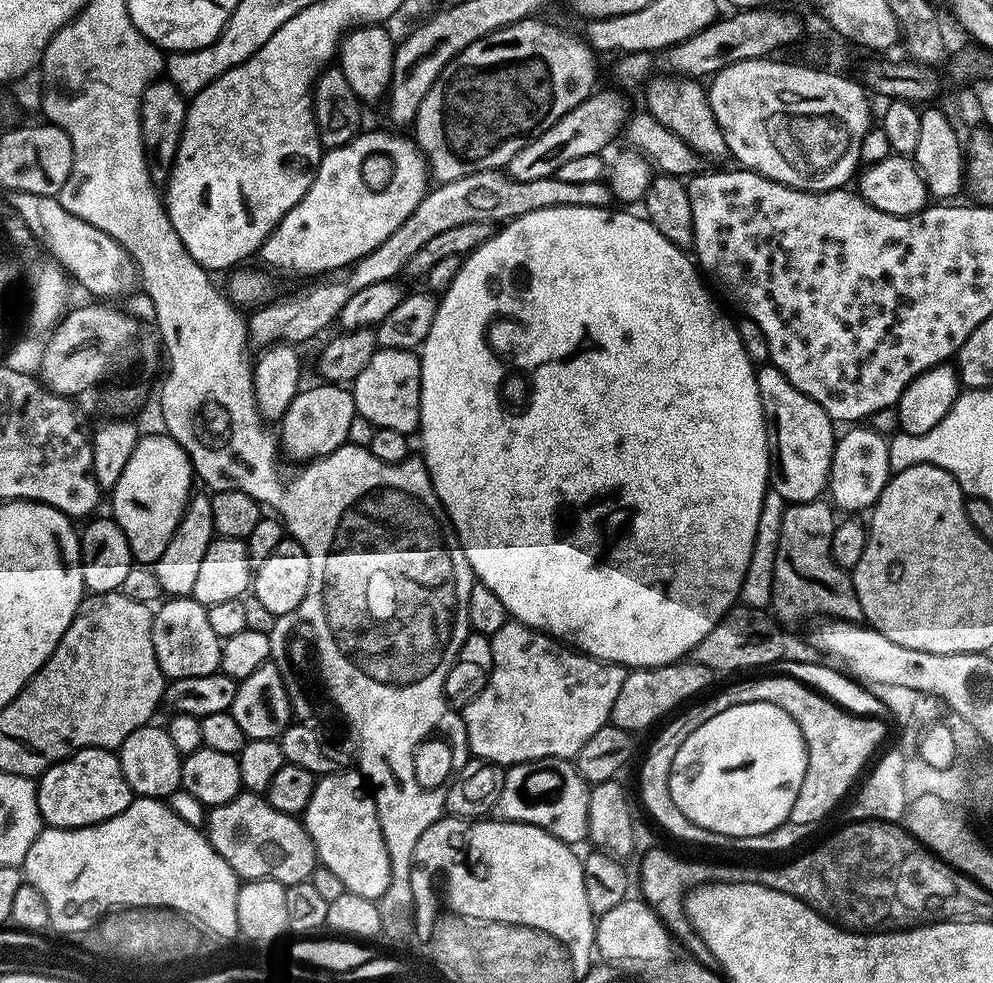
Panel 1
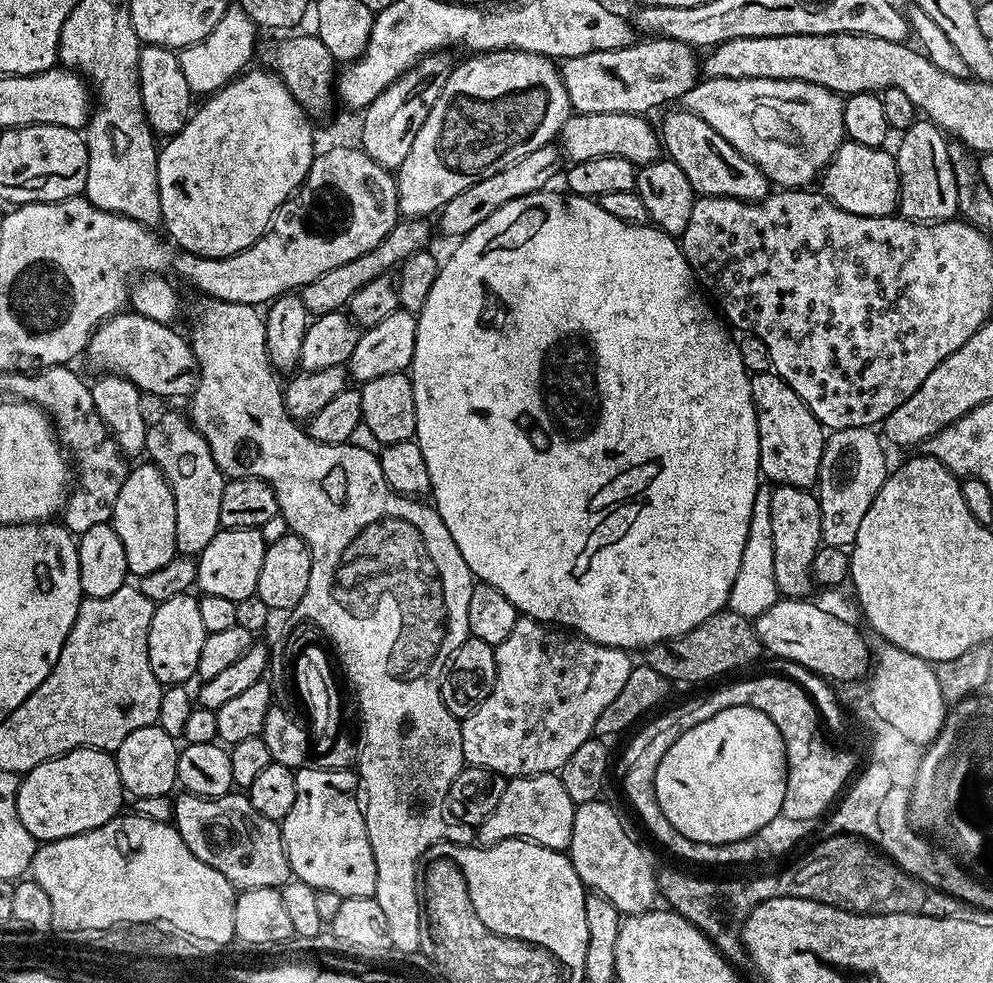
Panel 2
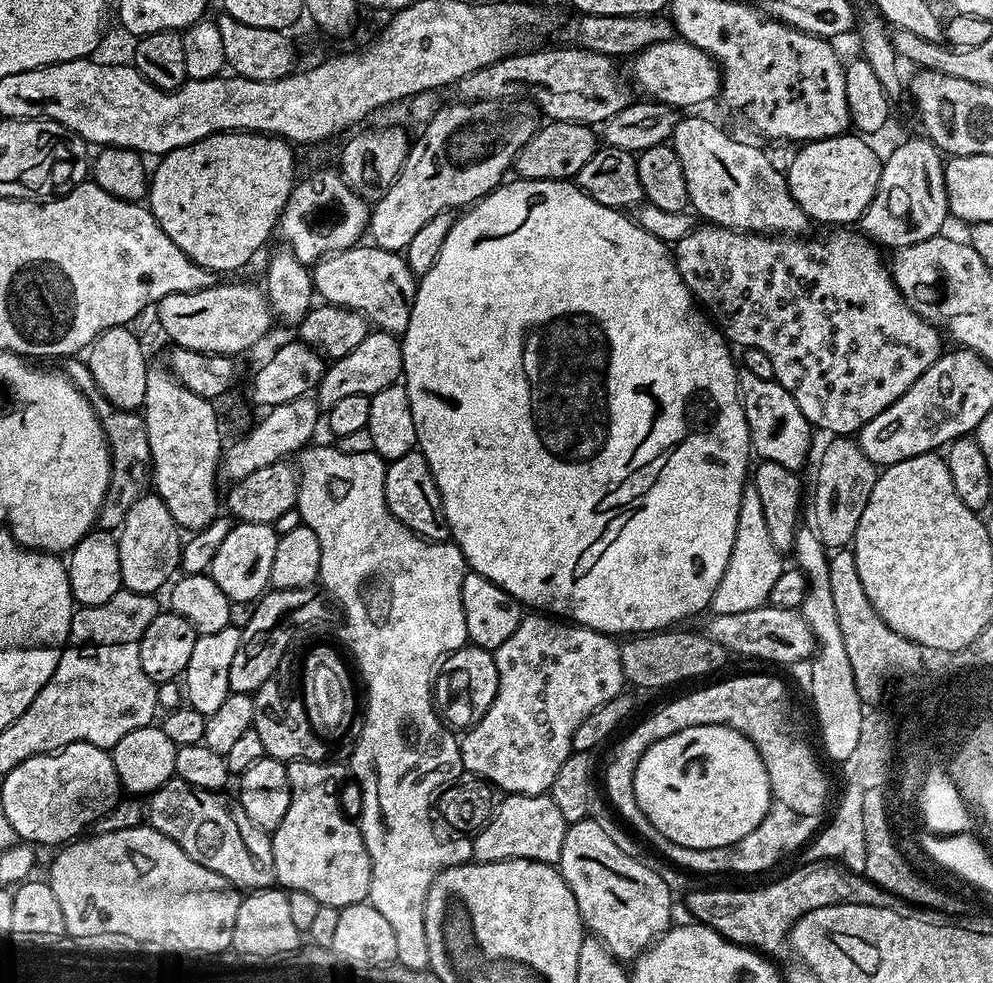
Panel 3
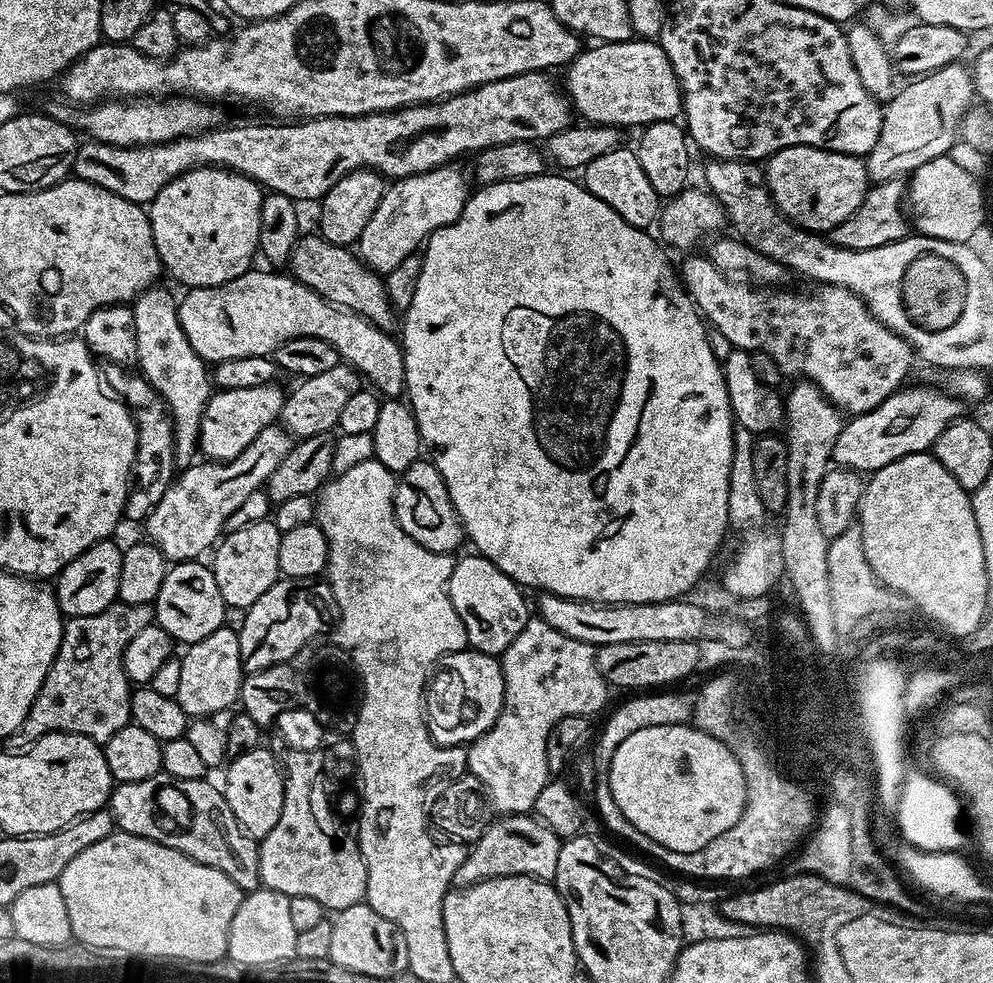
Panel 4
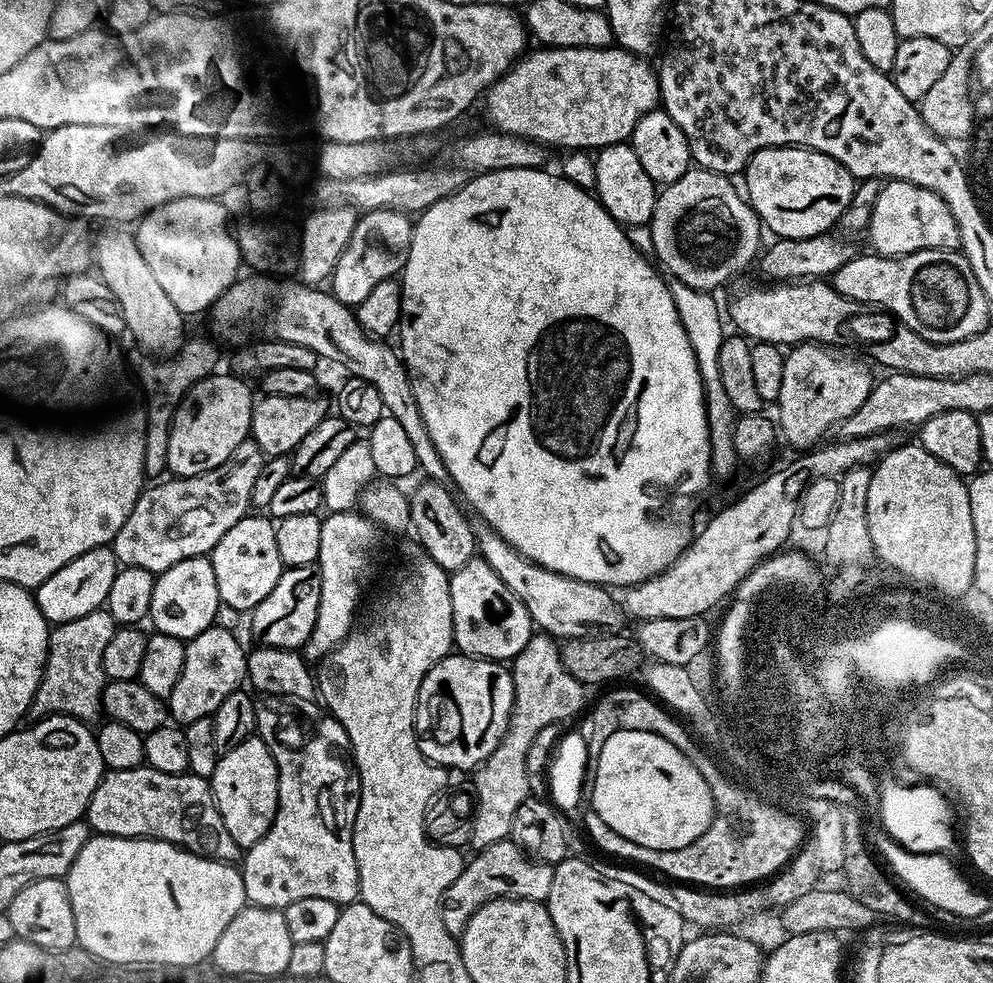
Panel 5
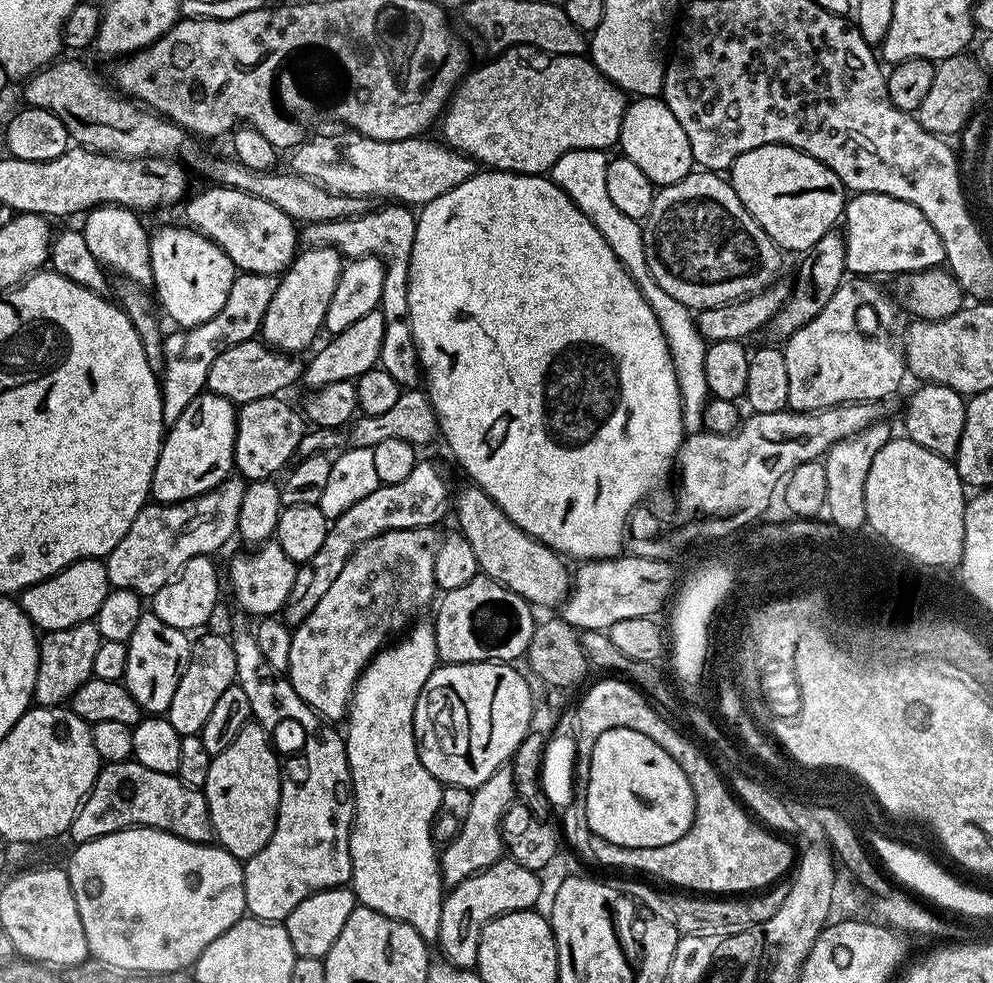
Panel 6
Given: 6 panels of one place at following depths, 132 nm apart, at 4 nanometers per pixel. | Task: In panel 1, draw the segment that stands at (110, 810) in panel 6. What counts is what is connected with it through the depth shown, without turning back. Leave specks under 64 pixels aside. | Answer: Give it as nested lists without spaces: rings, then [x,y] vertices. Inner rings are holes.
[[[241,791],[230,802],[209,807],[206,835],[214,850],[218,850],[222,858],[226,858],[230,870],[234,870],[234,874],[241,881],[273,880],[285,886],[302,884],[318,866],[316,847],[303,823],[295,816],[282,814],[282,810],[274,810],[274,806],[270,806],[270,802],[263,795],[254,792]]]

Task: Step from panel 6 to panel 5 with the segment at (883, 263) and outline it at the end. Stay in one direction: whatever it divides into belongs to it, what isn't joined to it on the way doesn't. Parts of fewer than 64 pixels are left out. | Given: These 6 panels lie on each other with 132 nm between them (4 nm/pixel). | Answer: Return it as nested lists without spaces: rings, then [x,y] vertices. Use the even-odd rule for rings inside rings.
[[[890,180],[881,187],[866,236],[872,239],[871,251],[877,256],[901,257],[918,250],[960,247],[960,231],[946,201],[934,190],[905,180]]]

